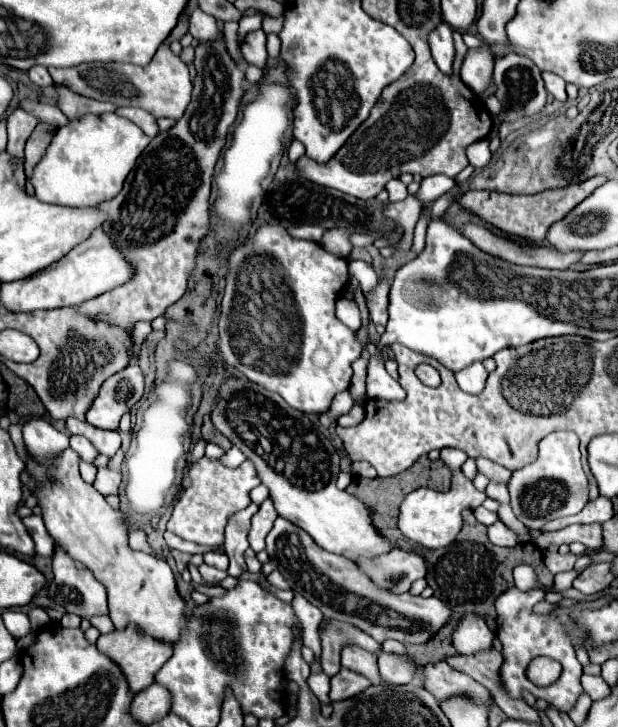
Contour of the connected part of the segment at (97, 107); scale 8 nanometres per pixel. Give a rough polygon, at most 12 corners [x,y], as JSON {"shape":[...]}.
{"shape":[[60,86],[56,104],[70,120],[116,112],[116,104]]}

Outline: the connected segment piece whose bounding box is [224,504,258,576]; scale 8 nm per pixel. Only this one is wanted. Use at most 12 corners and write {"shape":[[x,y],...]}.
{"shape":[[250,504],[228,518],[228,572],[246,572],[242,552],[248,550],[250,518],[258,504]]}

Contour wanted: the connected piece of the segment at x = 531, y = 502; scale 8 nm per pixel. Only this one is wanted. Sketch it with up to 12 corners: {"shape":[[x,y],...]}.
{"shape":[[550,432],[512,472],[510,506],[528,528],[578,514],[588,478],[574,432]]}

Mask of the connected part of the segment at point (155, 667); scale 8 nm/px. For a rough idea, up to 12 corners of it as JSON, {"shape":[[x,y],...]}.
{"shape":[[136,628],[102,634],[98,650],[122,666],[132,692],[154,682],[170,642]]}

